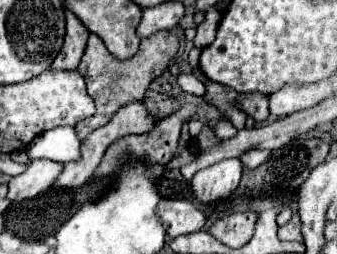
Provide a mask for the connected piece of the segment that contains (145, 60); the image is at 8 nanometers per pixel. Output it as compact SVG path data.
M157 31L155 35L141 39L139 51L133 57L129 57L127 61L121 61L121 59L113 57L103 47L103 41L97 35L91 35L89 43L87 43L87 49L85 49L85 55L83 55L81 65L79 65L77 71L83 75L83 79L87 83L87 93L95 101L97 111L95 111L93 117L81 121L75 127L77 137L81 141L87 139L91 131L95 131L97 127L103 127L105 123L109 123L109 119L115 115L115 111L119 107L123 107L127 103L133 103L133 101L143 101L145 91L149 87L149 75L151 75L151 81L157 79L169 67L169 61L175 57L177 49L179 49L179 41L171 31Z

